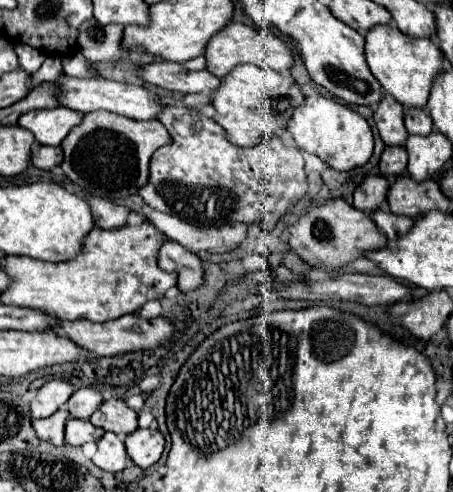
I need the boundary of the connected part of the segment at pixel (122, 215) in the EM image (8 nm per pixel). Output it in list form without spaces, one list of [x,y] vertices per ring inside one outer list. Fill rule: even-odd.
[[[87,198],[93,214],[95,214],[95,224],[99,228],[105,230],[117,230],[123,228],[127,224],[127,218],[133,214],[131,208],[121,206],[121,204],[113,204],[109,200],[101,200],[101,198]]]

